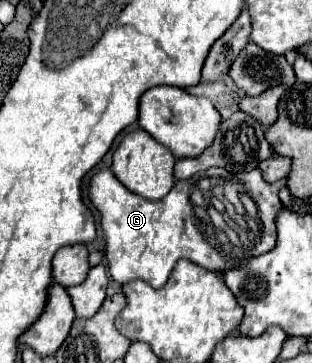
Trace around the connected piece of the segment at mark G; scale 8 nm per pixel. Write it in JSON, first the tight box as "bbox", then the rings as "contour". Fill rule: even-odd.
{"bbox":[90,170,286,288],"contour":[[[110,170],[98,172],[90,182],[90,200],[102,216],[106,260],[110,276],[118,284],[144,280],[152,288],[162,288],[174,270],[176,262],[186,258],[212,272],[226,272],[228,268],[244,268],[252,256],[270,252],[276,246],[276,216],[284,208],[278,198],[286,180],[268,184],[262,172],[250,170],[240,174],[236,208],[220,212],[220,220],[200,218],[192,200],[192,180],[176,182],[174,188],[156,202],[144,200],[124,188]]]}

